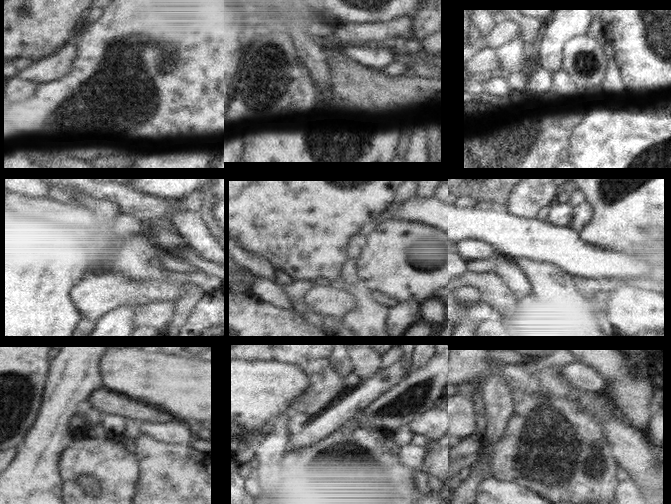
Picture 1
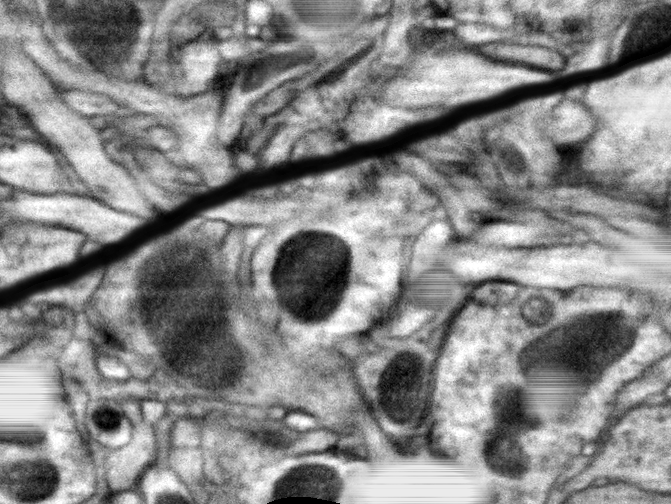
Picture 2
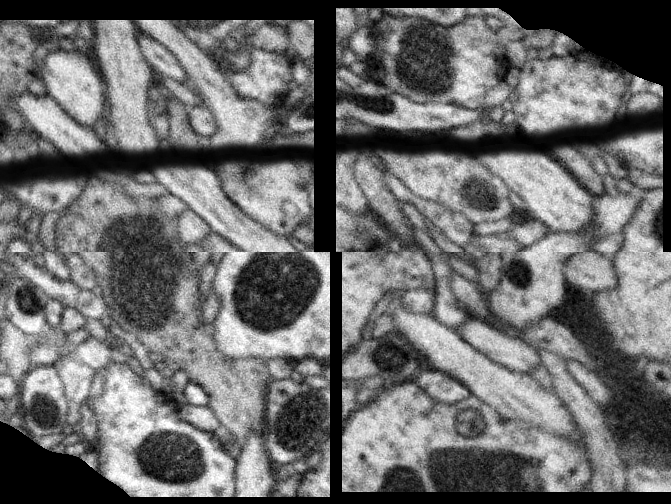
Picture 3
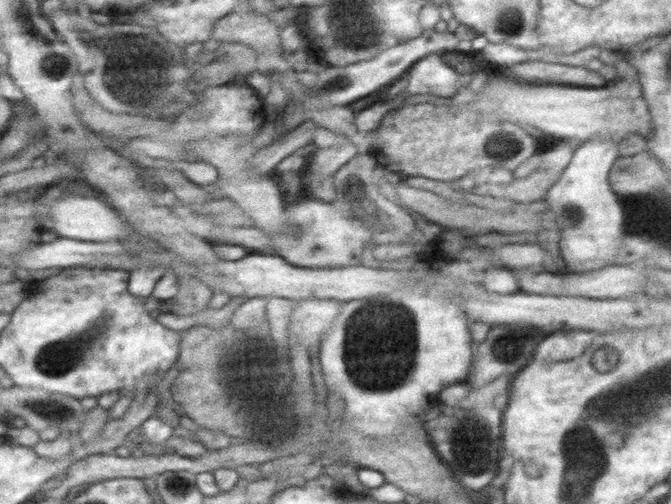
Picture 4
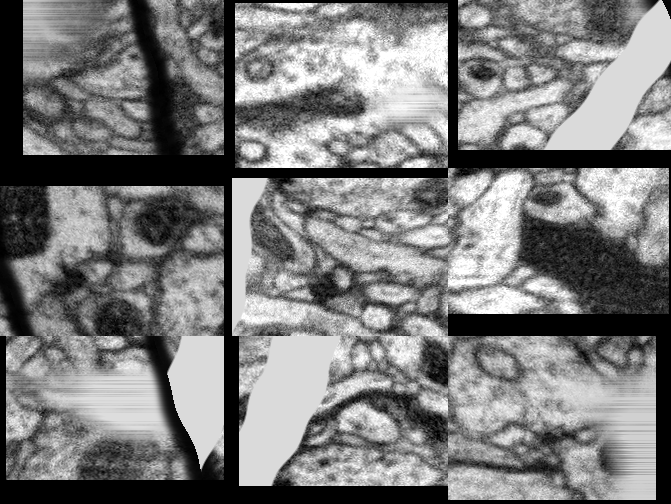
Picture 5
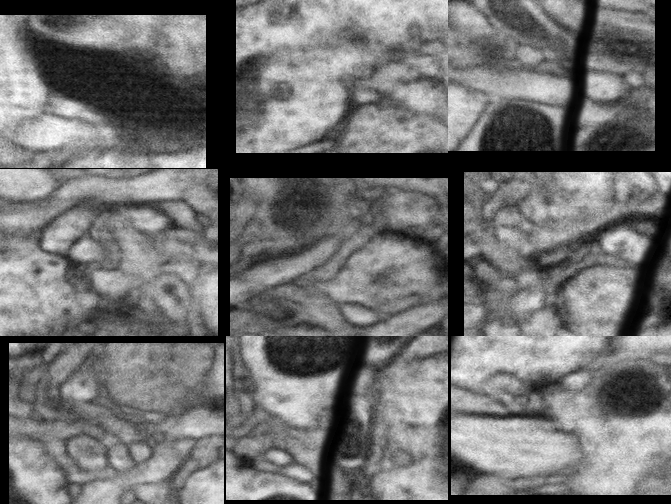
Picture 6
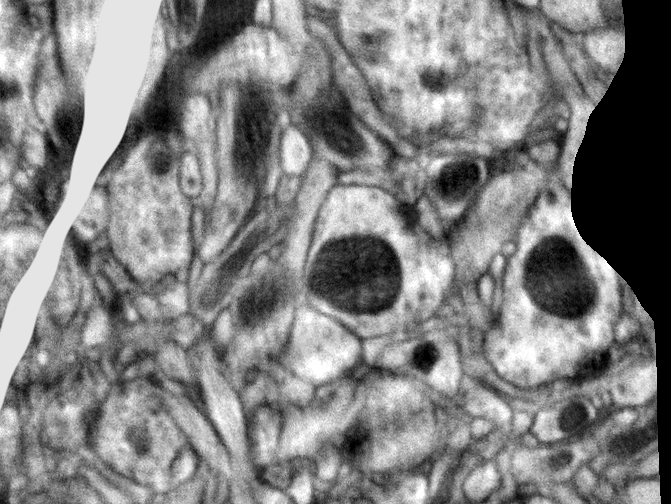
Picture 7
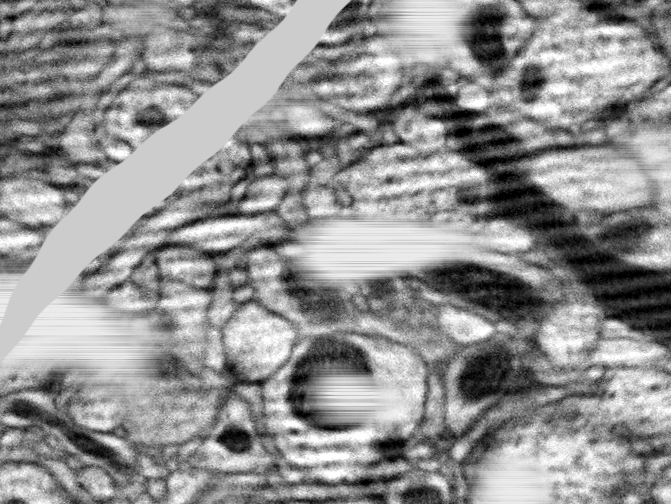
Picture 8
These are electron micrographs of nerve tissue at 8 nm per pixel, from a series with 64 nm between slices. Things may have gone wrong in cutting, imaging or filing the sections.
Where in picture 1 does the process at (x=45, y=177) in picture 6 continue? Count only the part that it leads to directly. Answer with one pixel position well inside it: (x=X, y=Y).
(x=641, y=313)

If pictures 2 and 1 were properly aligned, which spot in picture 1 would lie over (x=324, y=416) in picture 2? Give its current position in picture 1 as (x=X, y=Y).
(x=347, y=60)

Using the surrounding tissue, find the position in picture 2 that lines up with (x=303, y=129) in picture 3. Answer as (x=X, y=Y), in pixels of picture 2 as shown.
(x=253, y=98)

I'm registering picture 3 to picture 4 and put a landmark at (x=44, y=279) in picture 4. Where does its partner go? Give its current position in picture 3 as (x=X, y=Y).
(x=12, y=129)

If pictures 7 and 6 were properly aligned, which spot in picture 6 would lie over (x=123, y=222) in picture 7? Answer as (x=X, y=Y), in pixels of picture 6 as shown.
(x=623, y=280)

